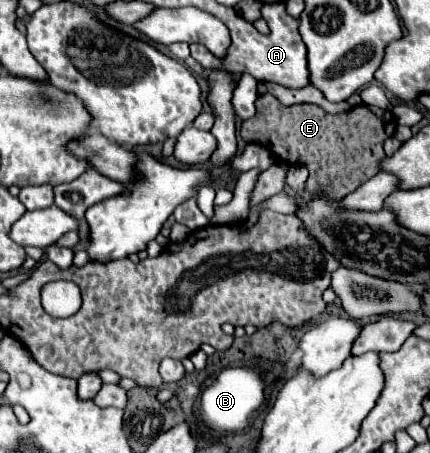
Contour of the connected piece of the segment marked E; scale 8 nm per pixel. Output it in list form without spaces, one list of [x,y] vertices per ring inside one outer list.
[[[259,96],[257,114],[241,124],[241,138],[247,144],[265,146],[281,164],[295,166],[305,164],[309,170],[307,192],[323,192],[327,200],[341,200],[341,196],[353,192],[359,184],[379,172],[379,160],[383,156],[383,140],[395,134],[397,120],[391,110],[359,104],[343,114],[327,114],[317,104],[277,104],[273,96]]]

